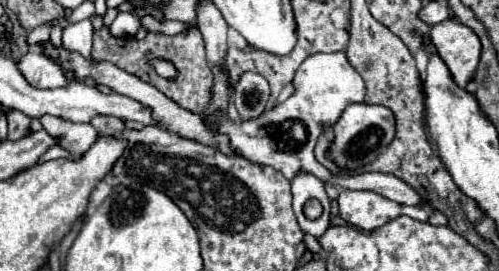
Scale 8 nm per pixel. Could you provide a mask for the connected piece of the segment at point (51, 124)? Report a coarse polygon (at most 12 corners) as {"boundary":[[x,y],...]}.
{"boundary":[[43,115],[43,129],[63,135],[77,159],[97,141],[99,131],[89,123],[63,123]]}

